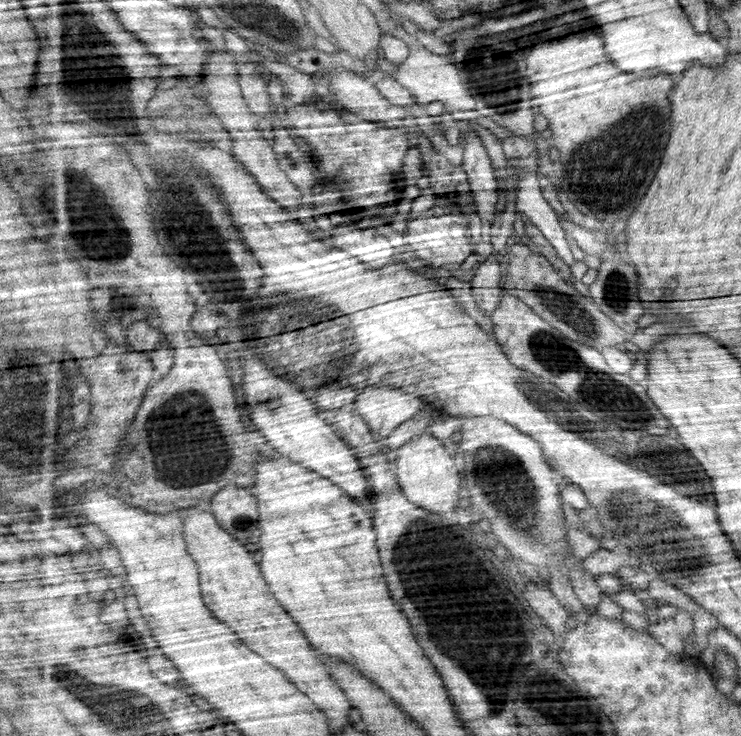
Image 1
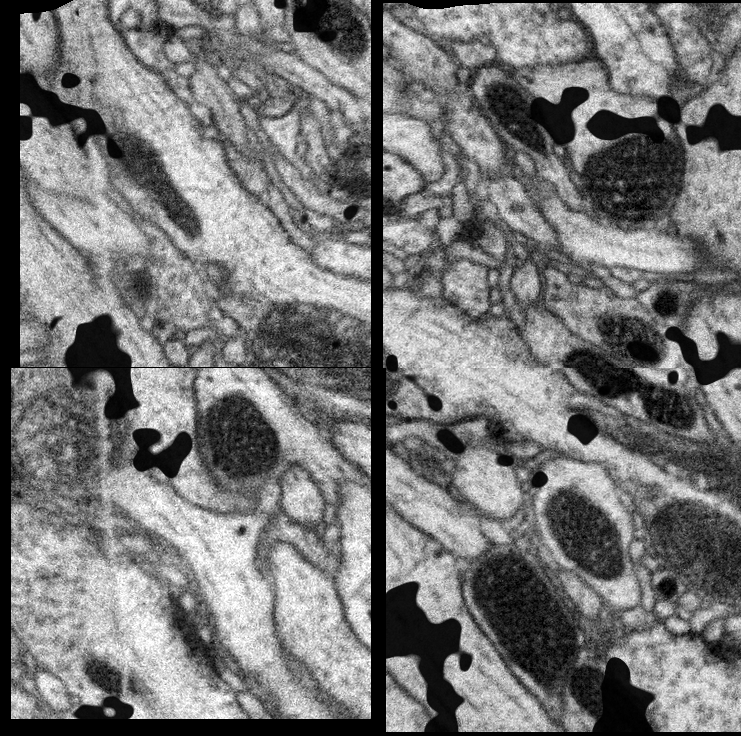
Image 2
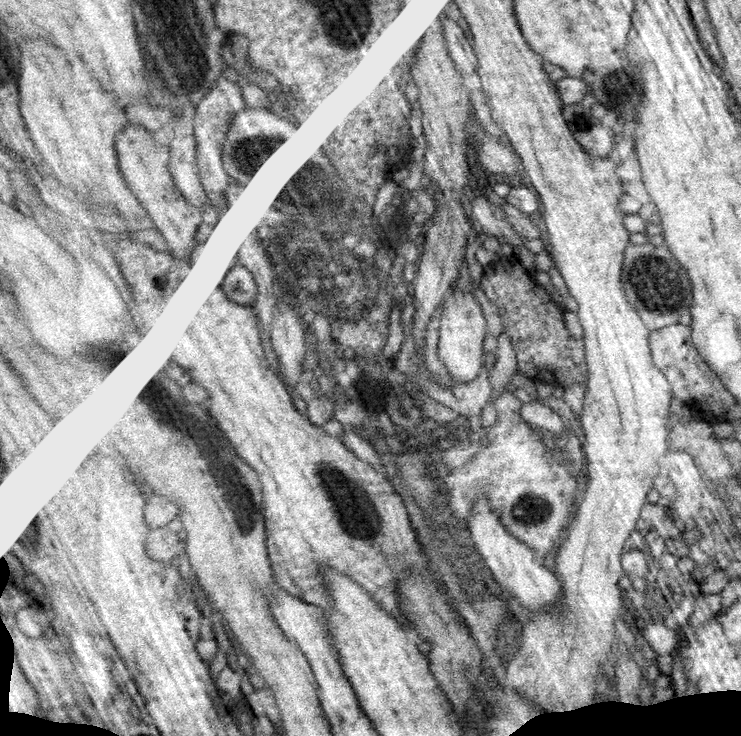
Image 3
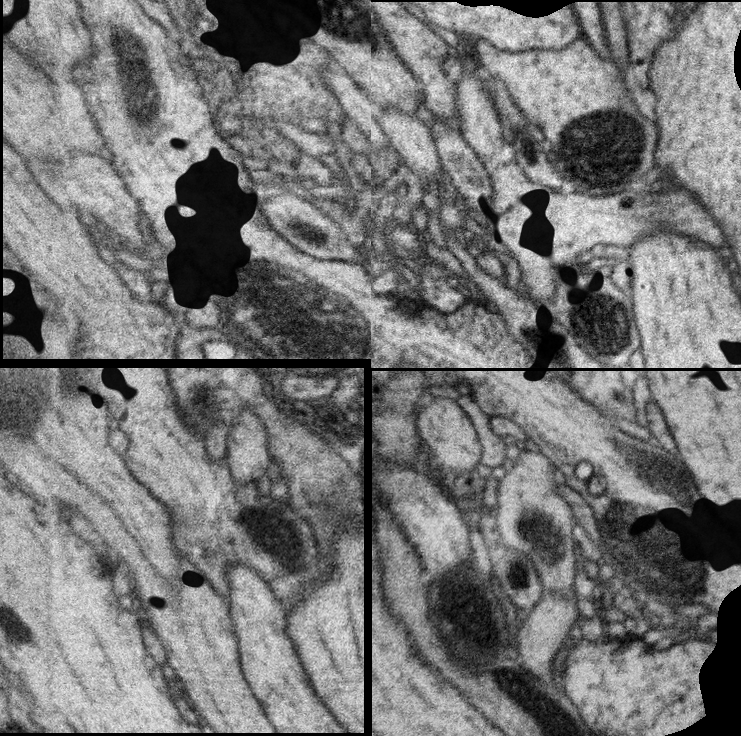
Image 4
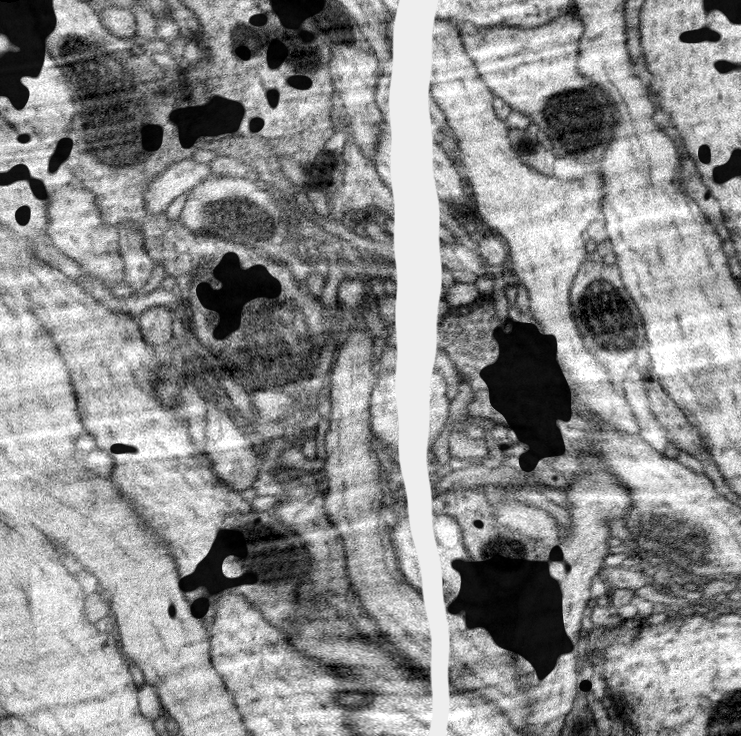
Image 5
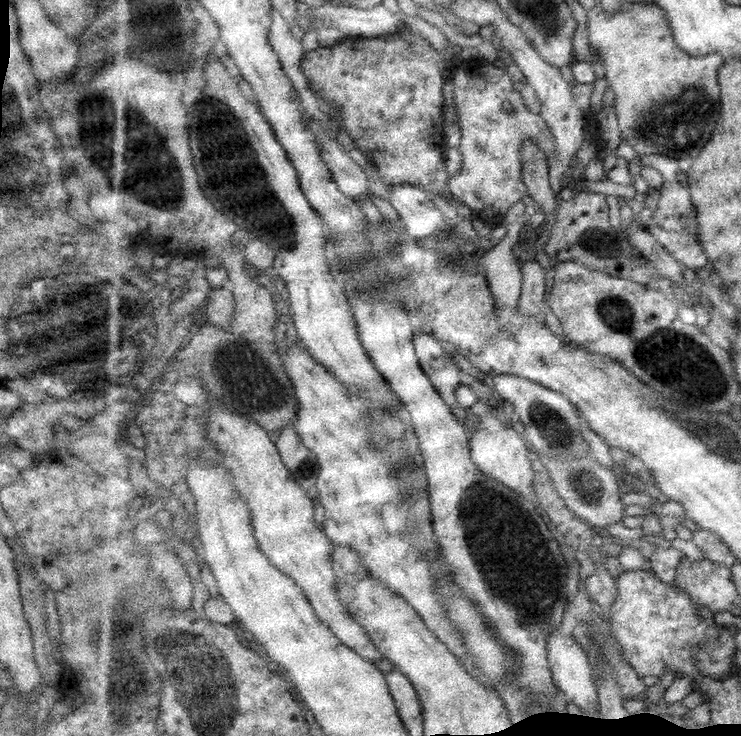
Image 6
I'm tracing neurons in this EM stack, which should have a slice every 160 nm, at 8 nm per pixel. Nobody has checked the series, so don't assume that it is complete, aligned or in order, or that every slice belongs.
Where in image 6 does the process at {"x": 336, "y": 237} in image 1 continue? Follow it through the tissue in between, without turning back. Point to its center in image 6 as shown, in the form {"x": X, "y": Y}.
{"x": 421, "y": 218}

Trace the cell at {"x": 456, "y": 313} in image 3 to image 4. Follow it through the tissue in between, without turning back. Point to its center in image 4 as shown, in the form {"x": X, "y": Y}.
{"x": 449, "y": 429}

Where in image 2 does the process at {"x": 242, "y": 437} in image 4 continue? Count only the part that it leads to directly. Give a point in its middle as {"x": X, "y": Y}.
{"x": 303, "y": 500}

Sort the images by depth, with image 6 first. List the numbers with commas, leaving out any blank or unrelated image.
6, 1, 2, 4, 5, 3

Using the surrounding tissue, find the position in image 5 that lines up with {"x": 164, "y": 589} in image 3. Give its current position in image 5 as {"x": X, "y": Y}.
{"x": 99, "y": 659}

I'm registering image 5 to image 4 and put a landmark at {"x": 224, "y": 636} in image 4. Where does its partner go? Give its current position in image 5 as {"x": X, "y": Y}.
{"x": 190, "y": 627}

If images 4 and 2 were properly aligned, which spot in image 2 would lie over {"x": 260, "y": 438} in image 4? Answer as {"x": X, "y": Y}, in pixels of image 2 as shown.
{"x": 310, "y": 463}

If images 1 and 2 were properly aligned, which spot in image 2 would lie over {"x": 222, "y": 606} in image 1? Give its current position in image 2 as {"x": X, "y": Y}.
{"x": 298, "y": 631}

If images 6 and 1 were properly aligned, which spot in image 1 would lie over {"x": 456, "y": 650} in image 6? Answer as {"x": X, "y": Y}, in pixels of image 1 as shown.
{"x": 407, "y": 695}

